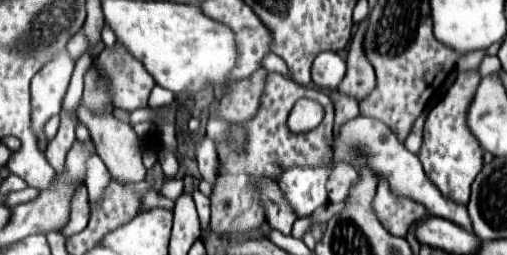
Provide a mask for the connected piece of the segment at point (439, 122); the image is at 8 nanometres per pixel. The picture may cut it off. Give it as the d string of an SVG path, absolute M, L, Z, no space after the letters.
M478 69L456 73L456 79L452 87L444 93L444 97L430 109L426 123L424 123L424 139L418 153L418 159L424 167L426 177L448 197L450 201L468 203L470 197L470 185L476 179L476 175L482 169L482 155L484 149L480 149L480 143L472 133L468 133L468 105L472 103L472 93L476 93L476 85L480 83Z

